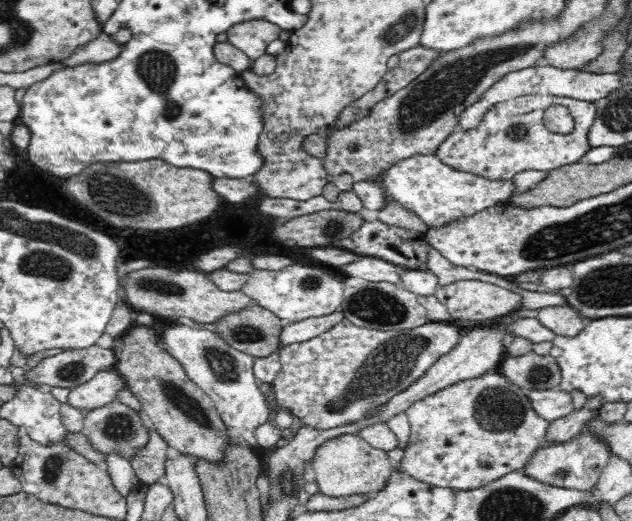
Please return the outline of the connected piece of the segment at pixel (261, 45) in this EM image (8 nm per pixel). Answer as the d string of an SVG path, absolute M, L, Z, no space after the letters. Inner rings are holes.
M251 20L243 24L235 24L226 32L228 41L241 49L252 65L260 56L267 53L271 42L279 39L284 28L266 20Z

